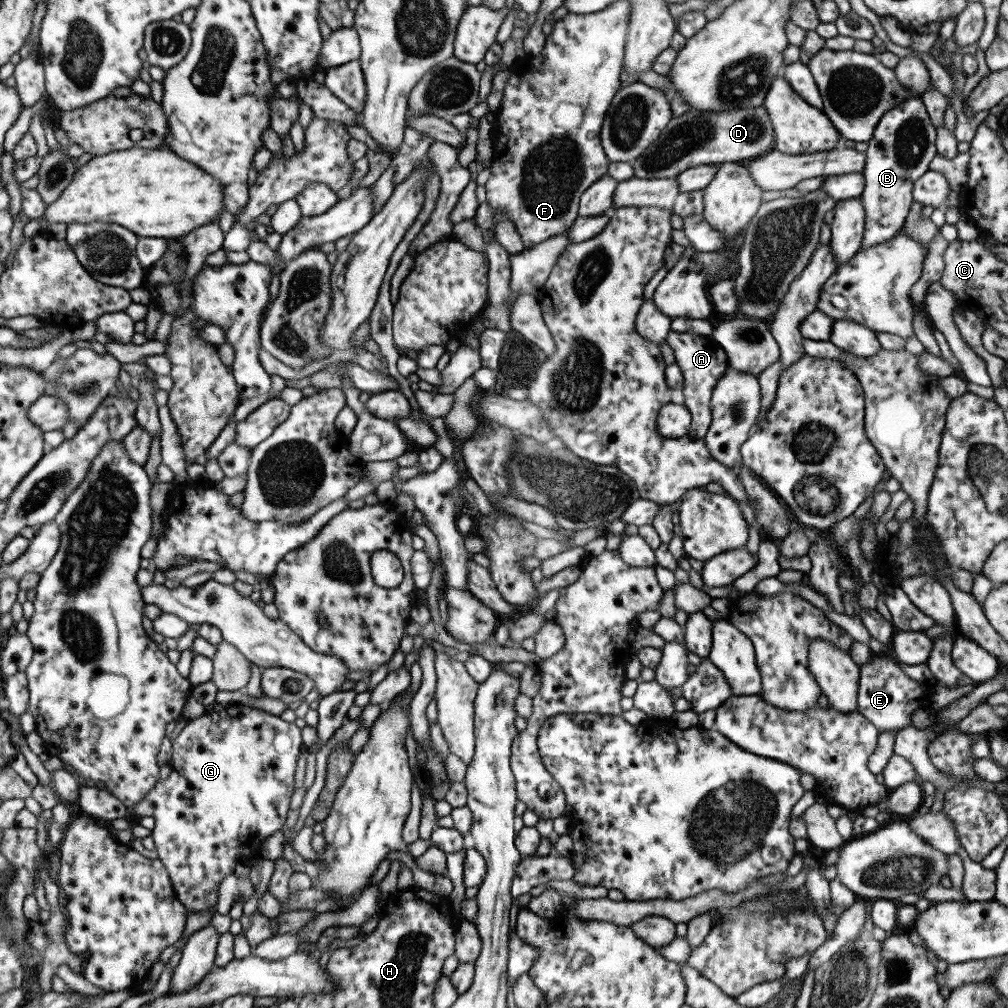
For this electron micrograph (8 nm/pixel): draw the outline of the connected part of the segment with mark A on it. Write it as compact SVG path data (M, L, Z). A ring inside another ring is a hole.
M673 332L666 336L666 345L673 351L674 363L679 367L682 374L683 405L690 412L691 424L688 434L693 439L703 439L708 429L710 415L710 394L717 379L725 372L727 367L726 355L711 336L685 334Z

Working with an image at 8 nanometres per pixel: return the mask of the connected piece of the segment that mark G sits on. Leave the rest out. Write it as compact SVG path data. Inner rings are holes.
M234 705L229 710L205 711L204 714L193 720L188 720L186 725L179 731L171 745L171 756L168 766L170 775L167 779L160 779L153 788L130 810L133 816L131 820L136 821L143 816L154 818L154 828L150 832L155 850L156 858L159 859L167 871L171 886L174 888L176 899L183 903L183 906L189 911L210 910L214 912L214 904L217 900L217 887L227 873L233 873L235 863L243 861L243 858L249 861L254 856L259 856L259 846L274 832L285 828L286 814L290 796L293 789L293 774L295 774L295 764L299 756L299 745L302 744L300 729L294 724L283 721L279 716L262 711L259 708L246 705Z

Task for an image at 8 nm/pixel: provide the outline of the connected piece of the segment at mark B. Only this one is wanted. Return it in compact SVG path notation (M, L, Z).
M918 98L903 101L881 116L864 153L865 164L861 172L864 187L860 194L864 231L860 248L887 242L887 239L898 233L913 202L913 183L928 171L928 164L937 153L935 138L936 130L928 118L925 106Z

